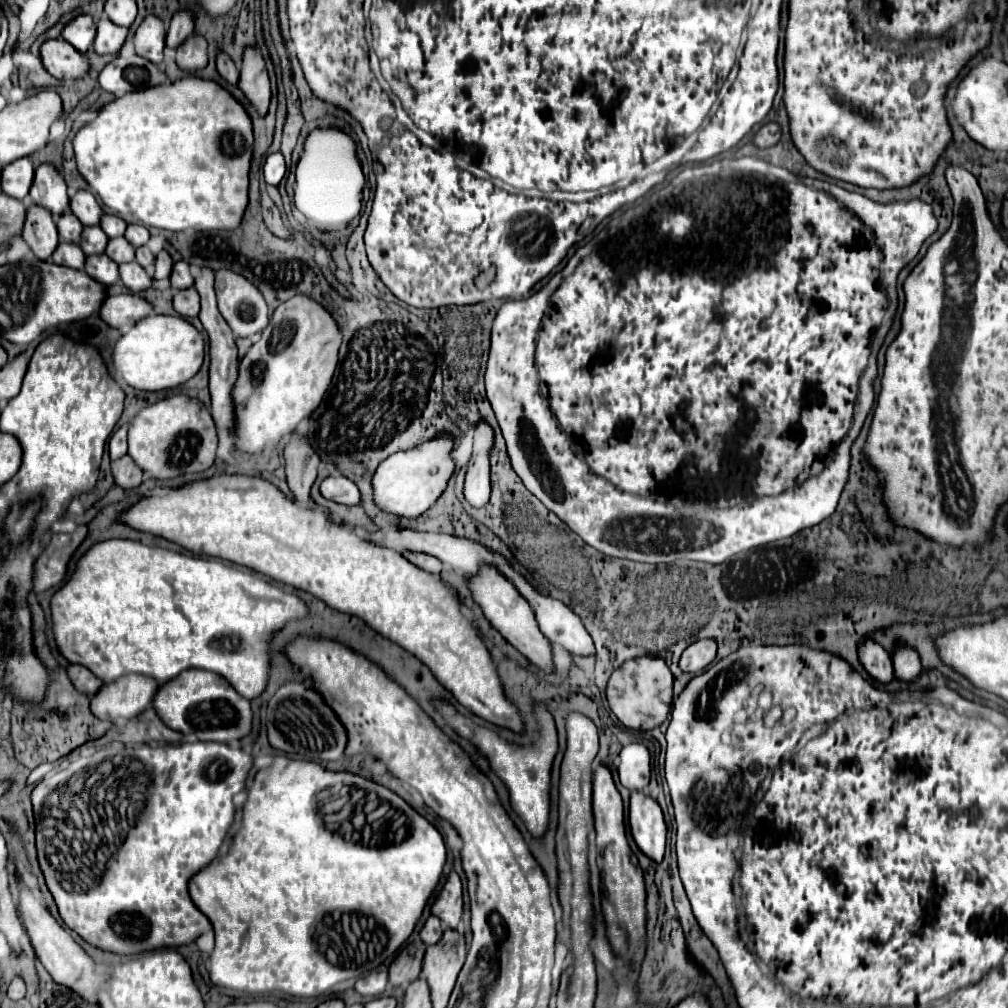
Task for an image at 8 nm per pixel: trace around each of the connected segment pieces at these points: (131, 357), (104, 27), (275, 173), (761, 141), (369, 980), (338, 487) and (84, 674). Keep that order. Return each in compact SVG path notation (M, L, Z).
M150 315L120 337L114 347L114 365L122 379L134 389L162 391L192 379L204 363L204 335L186 319L172 315Z
M102 15L96 23L96 39L94 39L92 49L98 55L118 53L126 41L126 35L128 35L126 27L118 27L118 25L110 23L110 19L106 15Z
M272 153L266 157L266 163L264 163L264 177L266 177L266 183L270 185L280 185L280 181L284 179L286 175L286 163L284 163L284 157L282 153Z
M764 123L758 133L754 135L752 143L758 147L758 149L766 149L766 147L772 147L778 143L778 123Z
M384 971L370 973L368 977L362 977L362 979L356 981L356 991L358 991L360 995L378 997L378 995L384 993L386 983L388 983L388 973L384 973Z
M328 477L322 481L320 491L326 499L342 505L360 505L360 491L348 477Z
M68 665L66 671L68 671L74 687L78 687L78 691L82 691L84 695L94 695L94 691L98 691L102 687L102 681L82 665Z

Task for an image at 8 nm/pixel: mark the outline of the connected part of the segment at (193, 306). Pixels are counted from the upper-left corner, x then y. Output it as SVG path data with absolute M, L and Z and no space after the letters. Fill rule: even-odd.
M194 287L176 291L174 295L174 309L182 315L182 317L196 317L200 311L200 297L198 291Z

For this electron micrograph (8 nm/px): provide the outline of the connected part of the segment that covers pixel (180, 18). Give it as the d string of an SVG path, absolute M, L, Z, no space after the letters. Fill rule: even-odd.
M190 9L176 11L166 35L166 45L178 47L192 31L194 31L194 13Z

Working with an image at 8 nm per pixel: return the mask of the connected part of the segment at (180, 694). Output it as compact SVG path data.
M190 669L182 671L178 679L170 679L158 689L152 703L156 715L174 731L182 733L184 737L194 737L198 741L228 741L228 739L242 739L250 733L252 727L252 709L250 701L244 699L234 687L216 673Z

